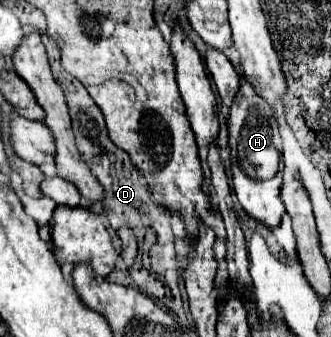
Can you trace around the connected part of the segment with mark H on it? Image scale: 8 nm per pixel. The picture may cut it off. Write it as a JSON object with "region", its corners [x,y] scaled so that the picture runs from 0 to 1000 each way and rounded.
{"region":[[[728,240],[728,270],[698,312],[692,347],[692,430],[698,430],[698,513],[704,513],[704,561],[734,614],[734,626],[782,656],[789,668],[831,680],[849,668],[861,638],[861,608],[849,596],[849,549],[855,549],[855,472],[849,472],[849,407],[837,359],[819,359],[819,318],[746,240]]]}

